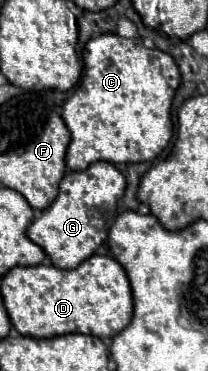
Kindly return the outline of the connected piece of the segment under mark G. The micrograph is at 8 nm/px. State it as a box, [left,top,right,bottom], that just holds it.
[28,162,126,268]

